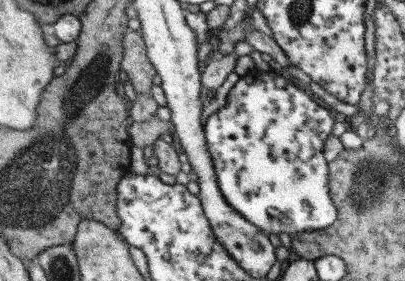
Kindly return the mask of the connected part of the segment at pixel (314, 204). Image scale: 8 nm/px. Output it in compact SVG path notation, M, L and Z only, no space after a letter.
M268 71L260 76L241 76L228 91L225 105L212 112L203 124L216 186L224 200L266 236L285 232L294 239L306 231L330 226L337 216L329 197L323 146L334 122L334 114L318 106L304 91L276 73Z

